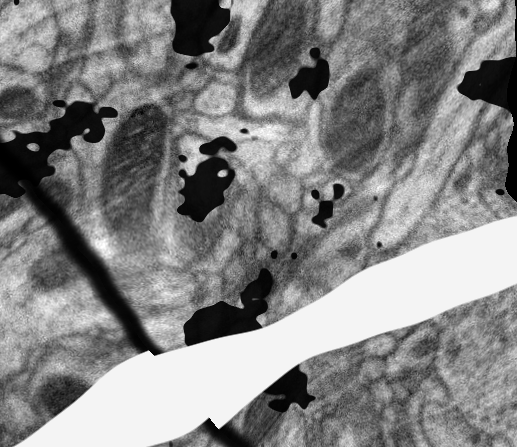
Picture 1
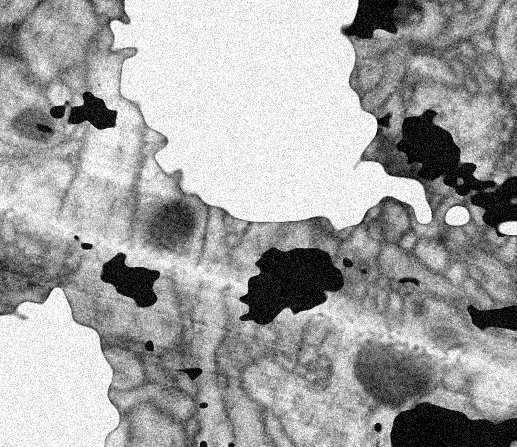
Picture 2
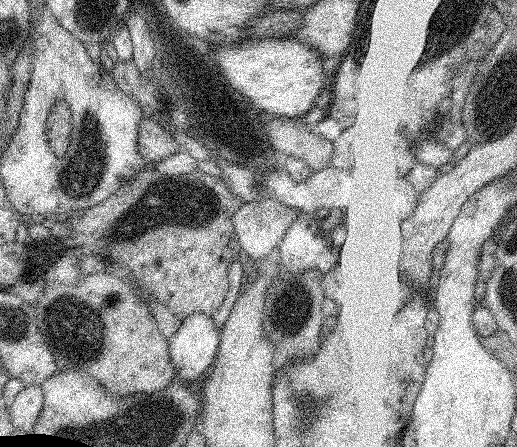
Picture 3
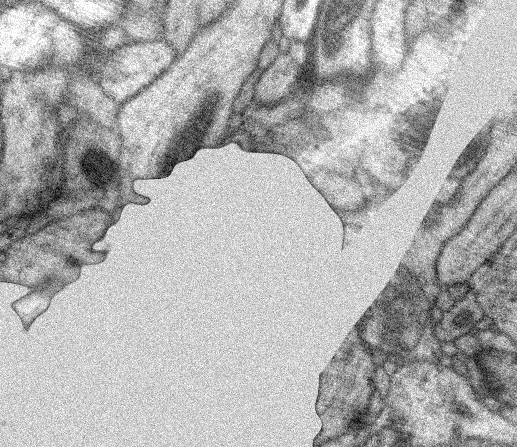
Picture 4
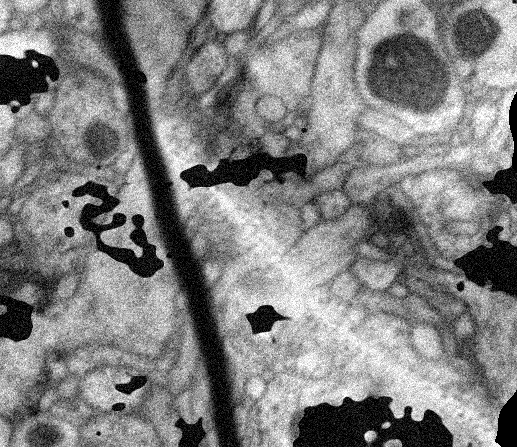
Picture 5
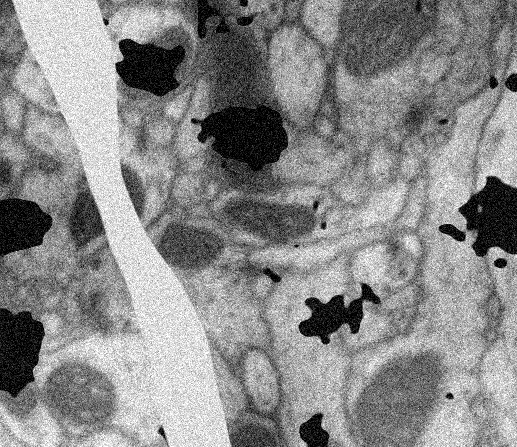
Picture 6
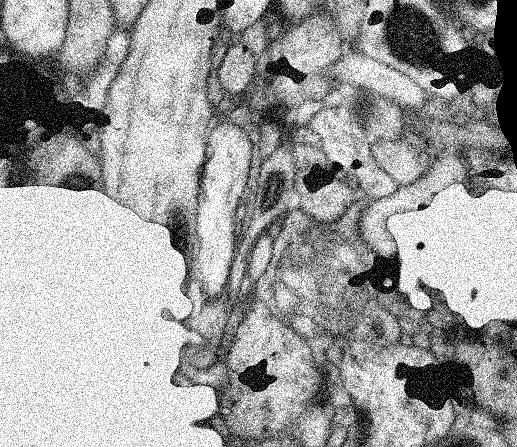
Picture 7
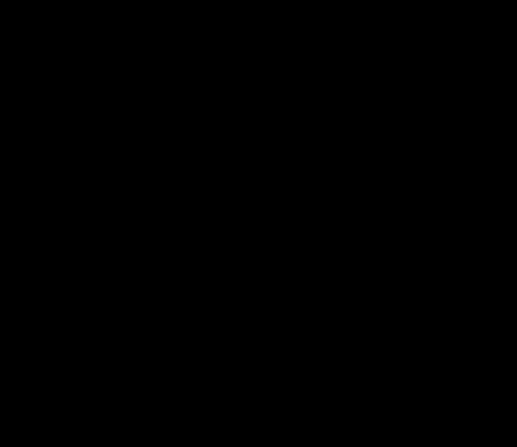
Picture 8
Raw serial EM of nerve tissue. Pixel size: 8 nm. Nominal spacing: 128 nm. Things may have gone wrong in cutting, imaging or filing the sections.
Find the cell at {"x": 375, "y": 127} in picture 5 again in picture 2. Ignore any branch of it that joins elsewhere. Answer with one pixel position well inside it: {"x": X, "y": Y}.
{"x": 431, "y": 66}

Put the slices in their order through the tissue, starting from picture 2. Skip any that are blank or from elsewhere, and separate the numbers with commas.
2, 5, 7, 4, 1, 3, 6

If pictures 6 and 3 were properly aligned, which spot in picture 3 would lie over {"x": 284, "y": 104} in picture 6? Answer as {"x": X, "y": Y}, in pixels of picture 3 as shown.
{"x": 256, "y": 84}

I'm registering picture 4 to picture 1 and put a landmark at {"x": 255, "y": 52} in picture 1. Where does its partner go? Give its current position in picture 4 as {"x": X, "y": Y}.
{"x": 326, "y": 18}

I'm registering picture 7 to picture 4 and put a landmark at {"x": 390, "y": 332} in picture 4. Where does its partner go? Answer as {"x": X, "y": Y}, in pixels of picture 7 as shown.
{"x": 321, "y": 309}

